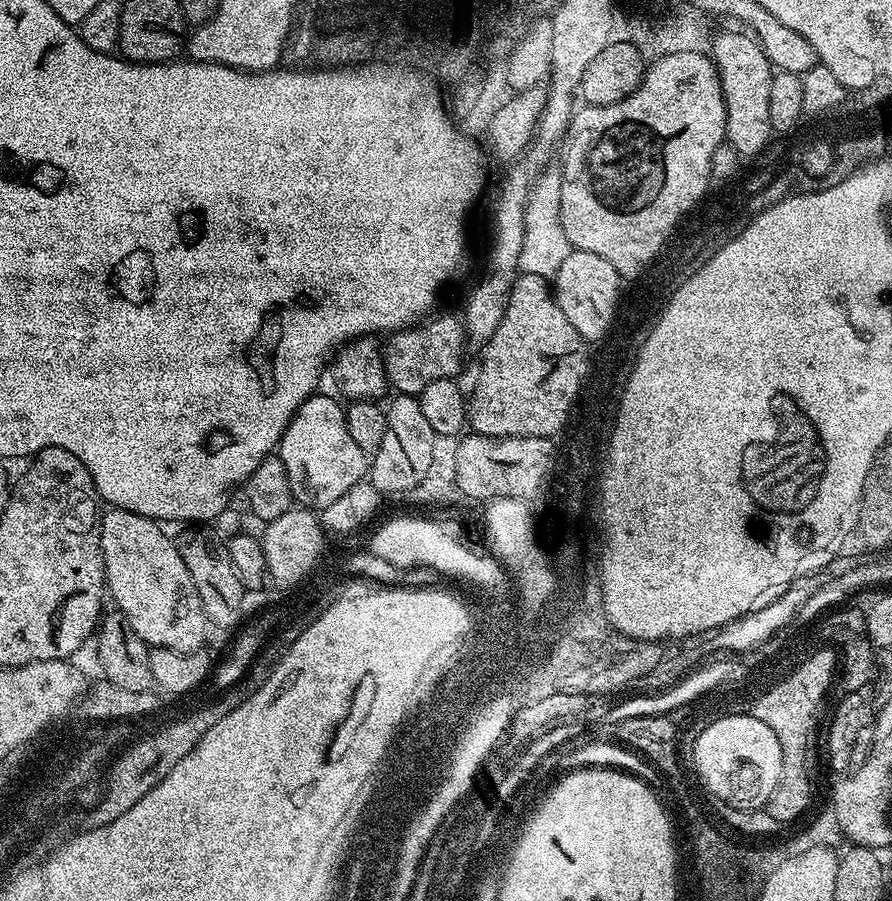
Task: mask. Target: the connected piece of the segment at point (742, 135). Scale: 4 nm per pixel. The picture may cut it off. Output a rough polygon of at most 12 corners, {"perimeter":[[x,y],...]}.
{"perimeter":[[755,35],[713,39],[727,143],[765,151],[774,69]]}

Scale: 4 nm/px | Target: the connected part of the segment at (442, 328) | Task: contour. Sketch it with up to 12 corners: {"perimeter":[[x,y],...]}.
{"perimeter":[[436,316],[393,332],[385,374],[400,394],[457,377],[458,320]]}

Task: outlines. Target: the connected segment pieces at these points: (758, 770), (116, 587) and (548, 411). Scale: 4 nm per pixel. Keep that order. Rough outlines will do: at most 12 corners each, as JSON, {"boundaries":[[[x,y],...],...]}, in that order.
{"boundaries":[[[724,714],[693,746],[717,801],[763,809],[782,750],[766,722]],[[100,517],[106,592],[152,648],[199,652],[210,625],[177,541]],[[520,272],[482,344],[478,436],[560,427],[583,338]]]}

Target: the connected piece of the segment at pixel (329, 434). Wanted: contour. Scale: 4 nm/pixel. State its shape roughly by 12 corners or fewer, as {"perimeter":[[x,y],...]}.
{"perimeter":[[335,395],[302,402],[278,445],[293,501],[337,501],[370,468]]}

